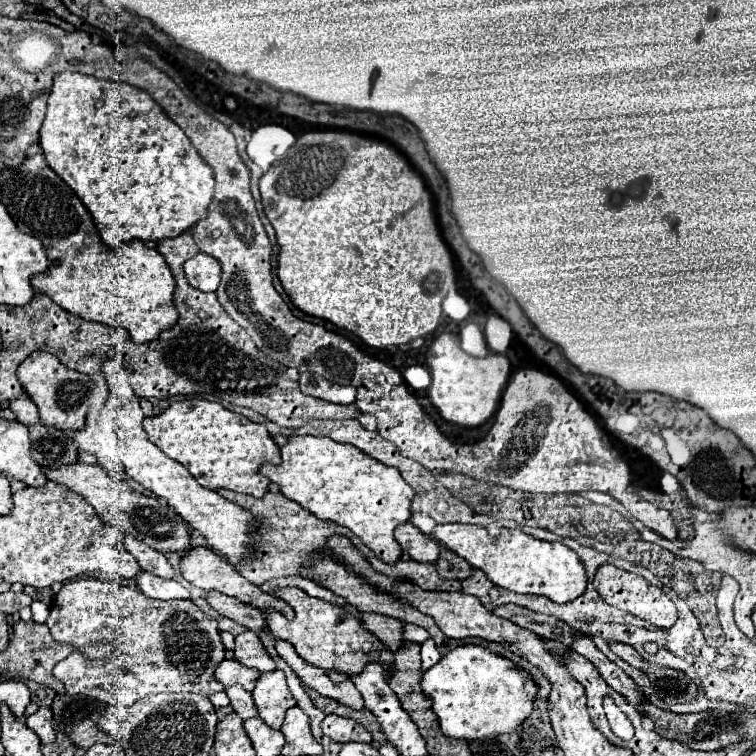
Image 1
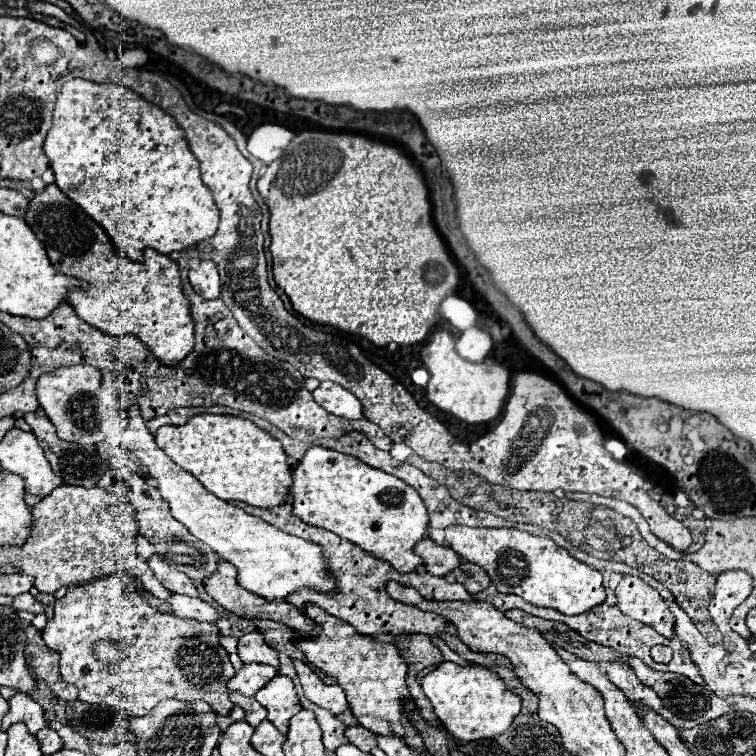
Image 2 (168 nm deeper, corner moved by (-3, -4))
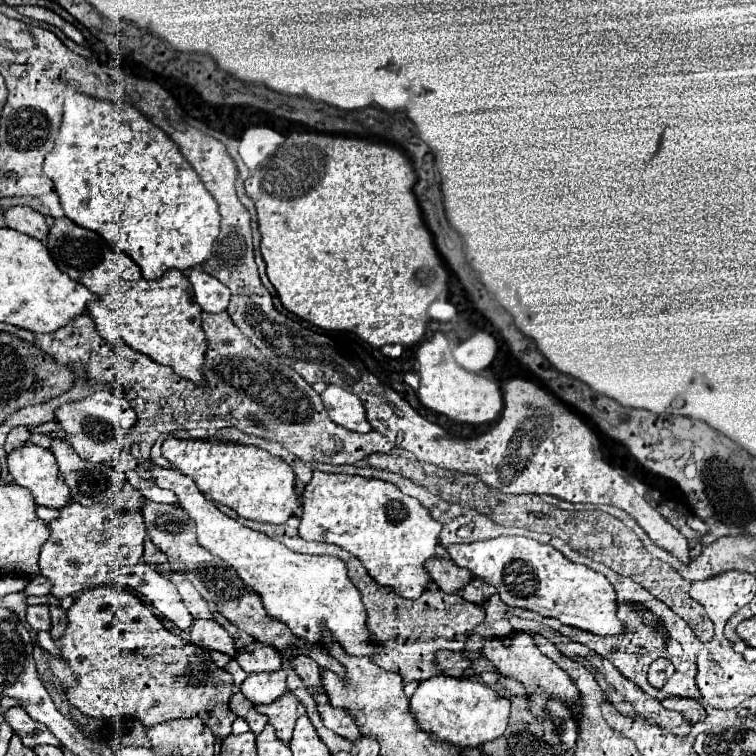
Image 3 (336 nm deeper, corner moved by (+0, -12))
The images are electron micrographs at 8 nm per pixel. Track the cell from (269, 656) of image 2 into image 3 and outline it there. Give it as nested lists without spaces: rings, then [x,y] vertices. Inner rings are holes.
[[[252,642],[238,650],[234,658],[244,672],[274,672],[282,668],[282,654],[268,644]]]

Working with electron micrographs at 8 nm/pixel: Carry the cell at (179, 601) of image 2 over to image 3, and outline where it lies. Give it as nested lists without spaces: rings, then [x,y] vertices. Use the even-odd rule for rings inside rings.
[[[192,620],[190,632],[188,632],[190,640],[206,650],[218,650],[224,654],[230,654],[234,658],[234,640],[232,636],[214,620]]]

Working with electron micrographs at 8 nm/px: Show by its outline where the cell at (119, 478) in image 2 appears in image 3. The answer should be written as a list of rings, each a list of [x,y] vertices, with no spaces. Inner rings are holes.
[[[144,498],[142,516],[152,544],[168,556],[168,564],[172,570],[184,572],[186,580],[192,582],[192,586],[202,594],[204,600],[218,602],[218,600],[230,600],[240,594],[244,586],[238,574],[226,562],[218,560],[216,556],[210,556],[210,552],[204,552],[204,548],[196,544],[194,526],[190,524],[190,518],[186,518],[186,512],[182,512],[182,508],[178,508],[176,504],[158,504]]]

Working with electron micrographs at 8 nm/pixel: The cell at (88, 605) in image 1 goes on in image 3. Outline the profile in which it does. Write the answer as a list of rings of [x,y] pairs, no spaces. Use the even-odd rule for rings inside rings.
[[[96,586],[82,592],[74,604],[66,610],[68,626],[54,644],[60,650],[60,658],[70,666],[76,676],[76,684],[66,688],[66,696],[72,706],[92,718],[136,718],[154,726],[166,720],[198,716],[216,734],[226,738],[236,714],[228,708],[228,700],[234,694],[232,676],[214,664],[208,650],[202,646],[184,642],[180,636],[168,632],[152,610],[130,590],[118,586]]]

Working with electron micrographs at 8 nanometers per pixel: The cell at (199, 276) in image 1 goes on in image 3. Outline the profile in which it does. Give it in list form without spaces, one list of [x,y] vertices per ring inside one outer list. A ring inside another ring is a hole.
[[[200,268],[190,270],[188,280],[194,288],[194,300],[200,304],[204,312],[222,312],[228,306],[230,290],[218,282],[214,276],[202,272]]]

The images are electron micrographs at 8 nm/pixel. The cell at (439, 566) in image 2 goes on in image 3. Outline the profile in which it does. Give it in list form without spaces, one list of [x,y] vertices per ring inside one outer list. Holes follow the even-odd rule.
[[[432,558],[424,566],[430,574],[430,578],[436,582],[436,586],[444,592],[456,592],[464,584],[472,580],[472,572],[466,572],[466,568],[456,566],[450,558]]]

